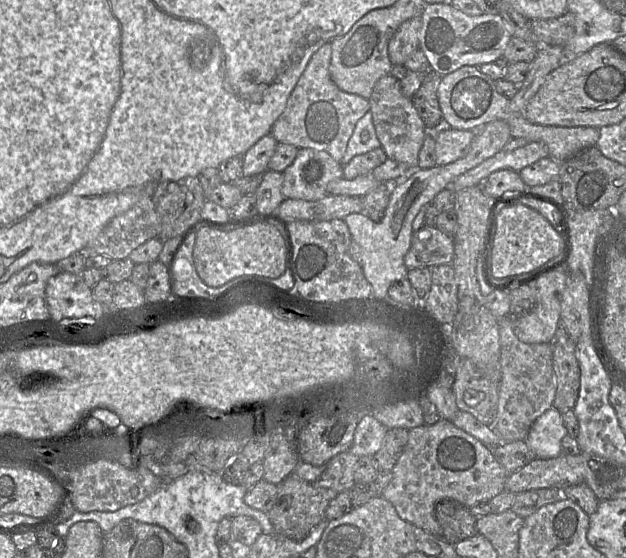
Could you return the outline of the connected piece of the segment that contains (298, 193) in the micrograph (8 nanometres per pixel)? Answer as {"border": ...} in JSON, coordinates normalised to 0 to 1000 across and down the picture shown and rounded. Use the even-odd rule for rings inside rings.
{"border":[[[478,265],[471,287],[452,306],[450,348],[457,357],[511,358],[524,349],[524,330],[548,310],[548,296],[524,272]]]}

